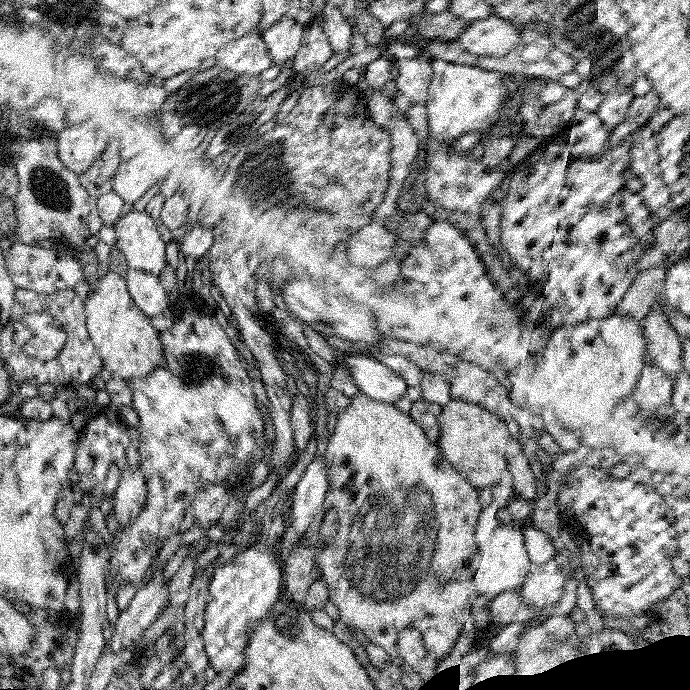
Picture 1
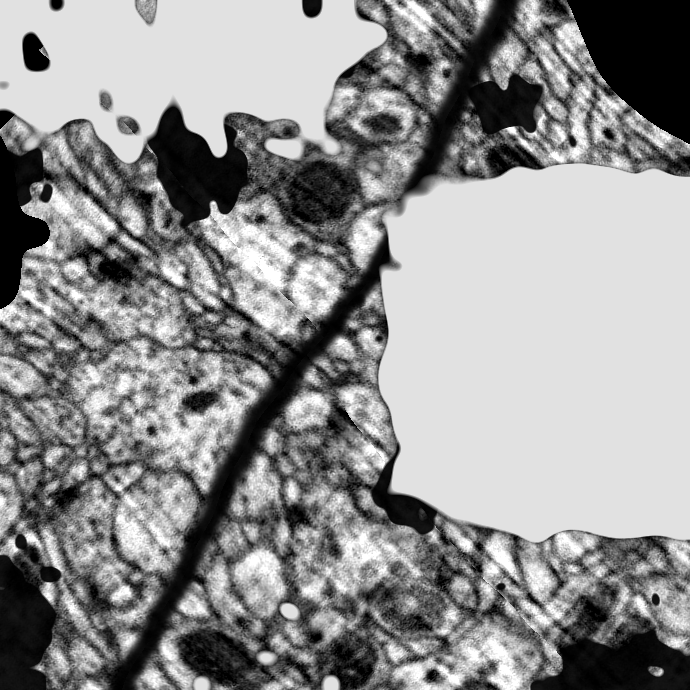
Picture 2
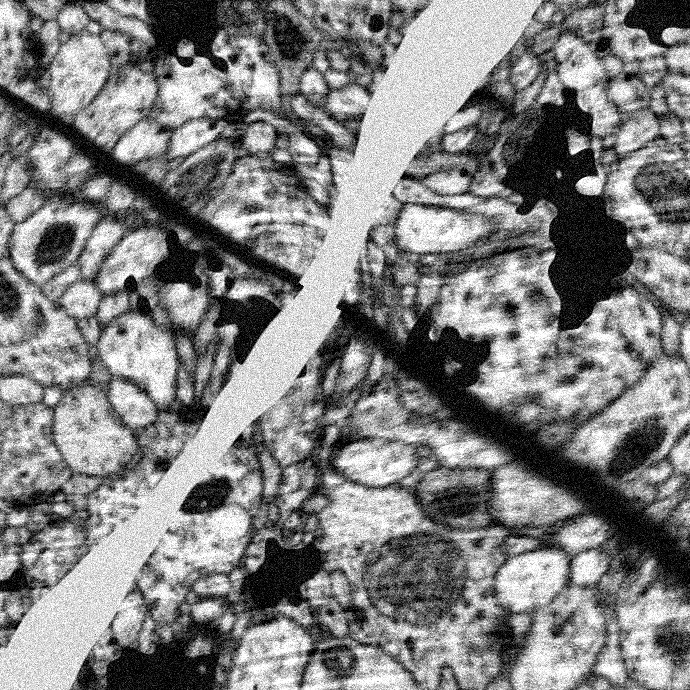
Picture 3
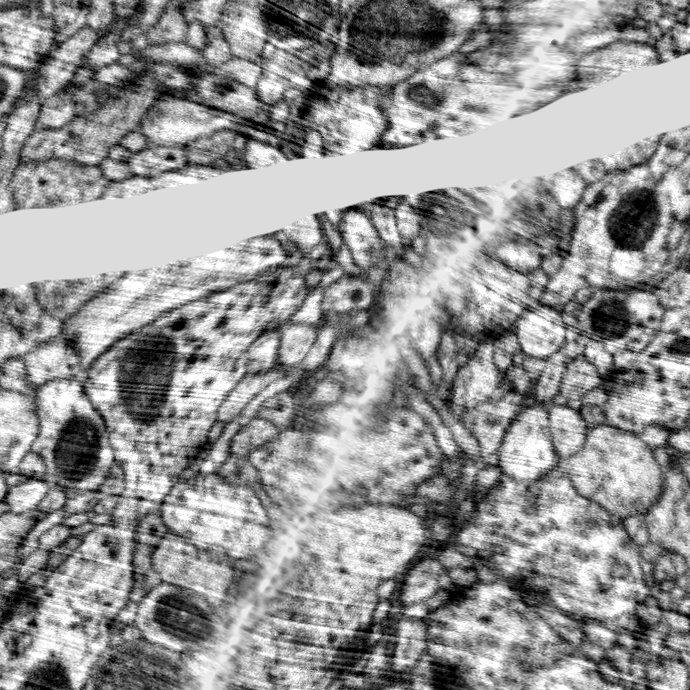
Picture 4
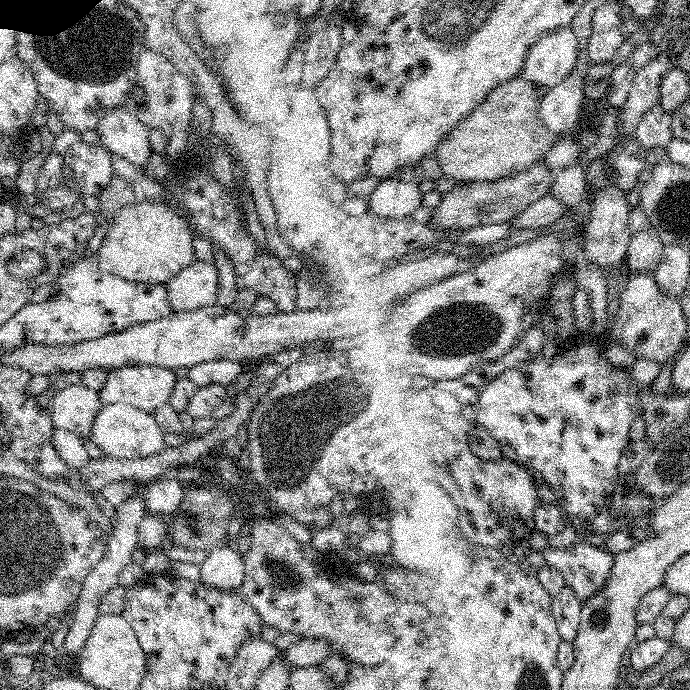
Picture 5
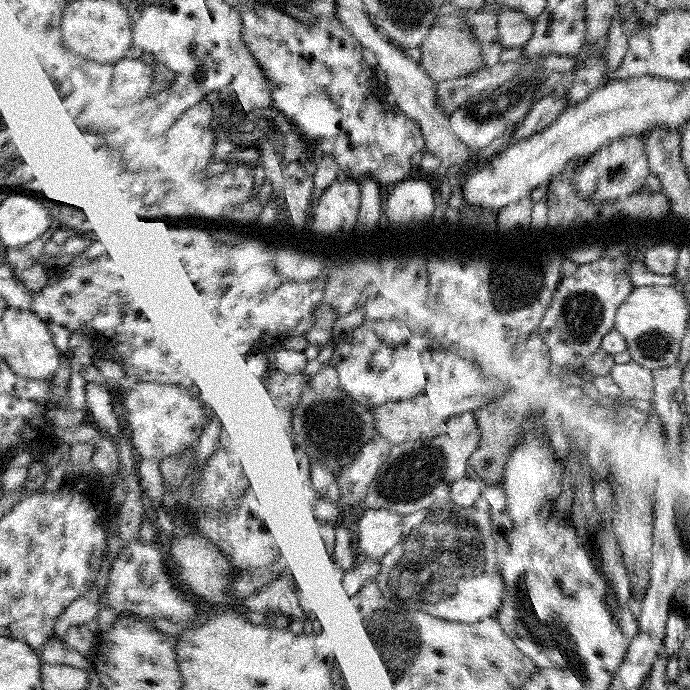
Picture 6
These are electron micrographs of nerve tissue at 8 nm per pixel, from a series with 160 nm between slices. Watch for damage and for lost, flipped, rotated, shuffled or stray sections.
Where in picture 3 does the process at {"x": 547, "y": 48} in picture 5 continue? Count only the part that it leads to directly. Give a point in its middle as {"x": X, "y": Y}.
{"x": 527, "y": 580}

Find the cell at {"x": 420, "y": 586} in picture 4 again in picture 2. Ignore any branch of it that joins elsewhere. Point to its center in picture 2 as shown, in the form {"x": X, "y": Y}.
{"x": 202, "y": 283}

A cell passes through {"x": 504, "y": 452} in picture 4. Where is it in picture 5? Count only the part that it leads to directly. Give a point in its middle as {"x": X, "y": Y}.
{"x": 145, "y": 385}

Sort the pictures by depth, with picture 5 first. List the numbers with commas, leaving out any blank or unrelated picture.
5, 1, 3, 2, 4, 6

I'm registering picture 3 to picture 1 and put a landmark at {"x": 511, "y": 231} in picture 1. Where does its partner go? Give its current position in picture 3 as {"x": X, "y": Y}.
{"x": 473, "y": 334}

